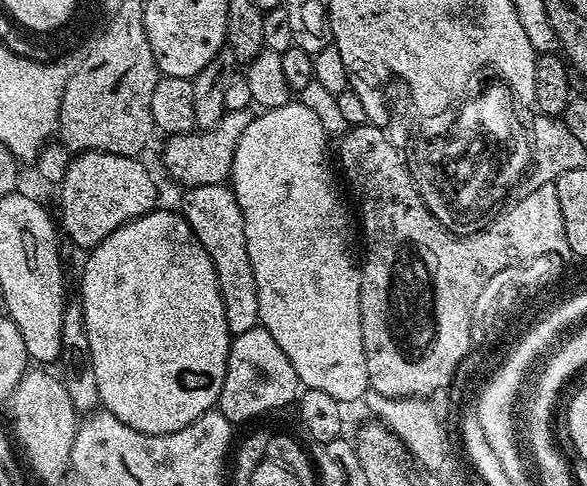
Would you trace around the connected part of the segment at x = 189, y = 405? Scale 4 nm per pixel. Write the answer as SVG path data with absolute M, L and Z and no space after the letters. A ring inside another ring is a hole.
M155 208L151 210L150 213L142 214L139 218L131 218L129 222L126 222L120 228L116 228L99 244L99 246L93 247L93 249L87 253L90 255L87 256L86 267L82 270L82 299L80 299L80 305L82 307L82 315L84 316L86 331L88 332L88 348L90 349L88 361L90 367L96 372L96 384L98 385L98 397L101 405L109 410L111 414L117 416L121 422L128 424L128 428L136 428L136 432L144 432L145 434L171 434L180 428L184 428L188 424L192 424L192 420L196 420L200 415L207 414L207 412L217 407L218 397L224 388L224 376L226 375L226 369L228 368L228 352L230 351L230 343L232 341L232 335L228 328L228 320L224 316L224 300L220 296L220 288L218 287L218 281L216 280L216 268L212 264L208 252L198 243L198 237L192 232L192 228L187 224L186 219L182 217L181 213L174 211L173 214L170 210L162 209L163 208Z

